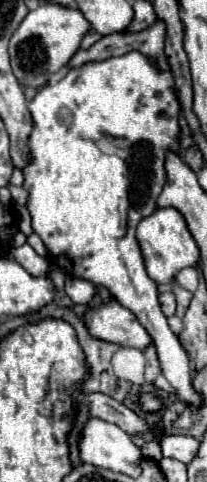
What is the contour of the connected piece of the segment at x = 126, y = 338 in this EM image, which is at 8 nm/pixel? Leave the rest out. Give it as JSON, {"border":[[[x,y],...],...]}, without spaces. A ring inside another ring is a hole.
{"border":[[[115,299],[101,303],[99,307],[89,307],[83,313],[83,321],[87,321],[91,337],[99,337],[101,341],[135,349],[145,349],[147,345],[151,345],[151,337],[137,321],[137,317]]]}

